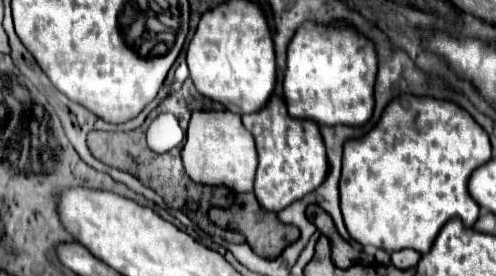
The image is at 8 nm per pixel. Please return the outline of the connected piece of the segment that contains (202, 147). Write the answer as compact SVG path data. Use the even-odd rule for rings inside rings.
M196 111L186 131L186 143L182 149L182 161L186 173L204 185L226 185L236 193L252 191L256 173L256 149L254 139L244 129L240 117L230 111Z

